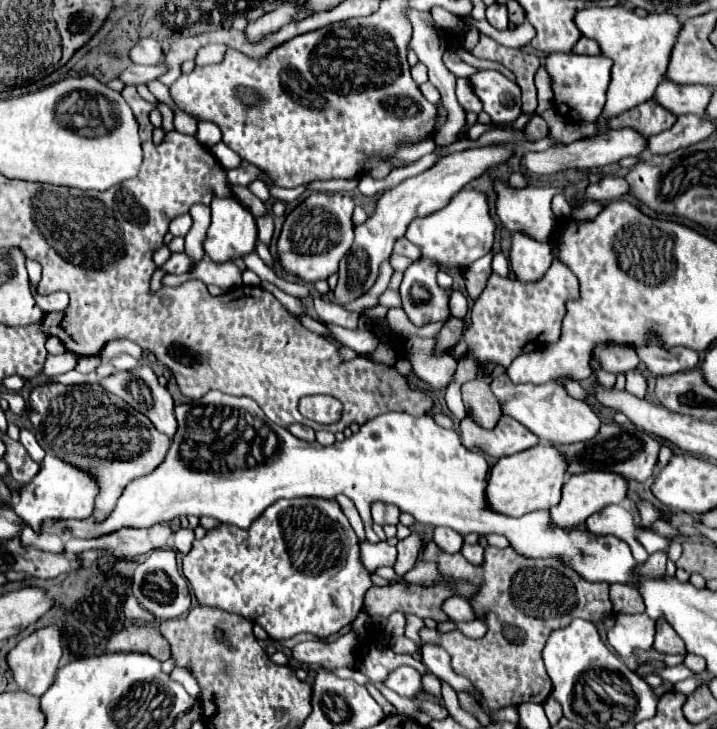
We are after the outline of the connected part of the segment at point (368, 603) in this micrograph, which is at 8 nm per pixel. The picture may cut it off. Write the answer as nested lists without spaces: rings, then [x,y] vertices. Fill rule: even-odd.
[[[393,582],[383,588],[372,586],[365,594],[363,608],[370,618],[376,616],[389,616],[393,612],[403,614],[415,614],[419,618],[433,618],[437,622],[449,620],[449,616],[443,612],[443,602],[451,598],[453,586],[441,582],[435,586],[417,586],[417,584],[405,584]]]

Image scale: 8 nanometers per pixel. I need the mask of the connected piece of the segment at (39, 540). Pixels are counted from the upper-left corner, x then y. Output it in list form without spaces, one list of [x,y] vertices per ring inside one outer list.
[[[29,526],[23,527],[22,535],[24,538],[20,539],[23,545],[52,553],[63,553],[64,551],[64,540],[59,536],[45,533],[37,535]]]

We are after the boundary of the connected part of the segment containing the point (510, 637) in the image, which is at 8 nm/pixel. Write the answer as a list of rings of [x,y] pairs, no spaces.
[[[433,540],[425,542],[423,546],[423,560],[435,562],[439,574],[453,582],[463,580],[471,582],[479,588],[477,594],[469,598],[473,610],[479,610],[481,620],[487,624],[487,634],[479,640],[471,640],[459,630],[453,630],[445,636],[443,642],[437,642],[451,654],[451,668],[455,674],[469,678],[481,692],[483,698],[480,702],[486,711],[495,711],[506,706],[519,705],[522,702],[545,702],[551,694],[551,678],[547,678],[541,652],[545,642],[553,630],[565,628],[573,618],[583,618],[589,622],[601,622],[605,614],[611,614],[609,602],[609,584],[607,582],[587,582],[571,568],[563,566],[557,558],[523,558],[513,548],[485,548],[485,560],[481,566],[475,566],[463,558],[463,554],[447,554],[435,546]]]

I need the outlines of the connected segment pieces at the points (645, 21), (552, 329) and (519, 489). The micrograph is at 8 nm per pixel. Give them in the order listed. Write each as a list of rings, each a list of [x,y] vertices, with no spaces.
[[[623,6],[581,10],[575,16],[575,24],[579,26],[583,36],[597,40],[603,54],[613,60],[611,84],[607,90],[607,104],[597,122],[613,118],[649,100],[655,94],[655,88],[667,78],[665,72],[667,72],[669,56],[683,28],[683,22],[675,14],[663,12],[663,14],[647,14],[641,18],[635,12],[625,10]]]
[[[557,260],[539,282],[531,284],[523,284],[517,278],[491,274],[485,292],[471,308],[471,326],[463,334],[467,348],[475,352],[479,362],[497,362],[507,368],[517,356],[559,340],[561,320],[565,316],[565,302],[577,296],[577,278],[565,264]]]
[[[537,444],[519,454],[499,458],[487,484],[487,502],[491,510],[507,516],[523,516],[535,510],[547,510],[559,504],[561,488],[567,480],[567,460],[553,444]]]

